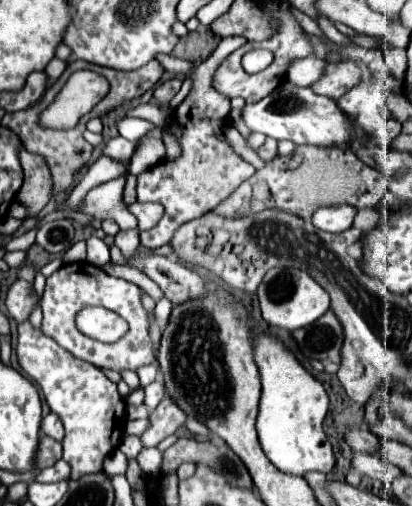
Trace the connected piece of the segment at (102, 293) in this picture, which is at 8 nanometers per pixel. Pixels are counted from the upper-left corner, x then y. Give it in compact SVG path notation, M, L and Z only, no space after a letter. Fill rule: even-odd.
M72 263L62 265L58 271L54 271L48 281L42 295L42 331L48 333L58 345L62 345L66 351L74 353L74 357L84 359L88 363L94 363L98 367L108 367L114 371L120 369L138 369L142 365L148 365L154 361L152 343L148 337L148 313L140 303L142 289L134 283L128 283L120 277L112 277L104 273L100 267L92 263ZM84 307L104 307L114 313L118 313L126 323L128 331L122 341L114 341L110 345L82 334L75 326L76 313Z

